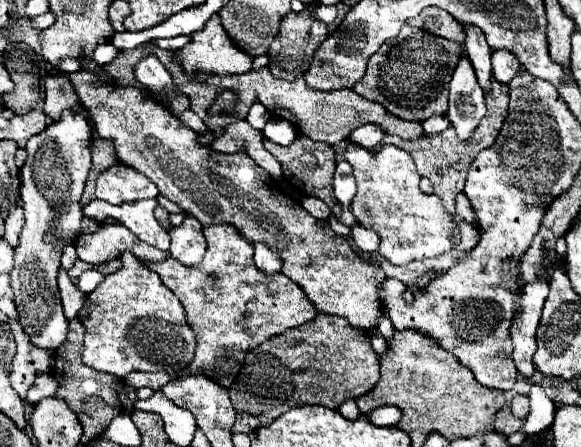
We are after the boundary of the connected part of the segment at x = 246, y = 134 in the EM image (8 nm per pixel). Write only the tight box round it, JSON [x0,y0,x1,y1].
[211,122,282,180]

